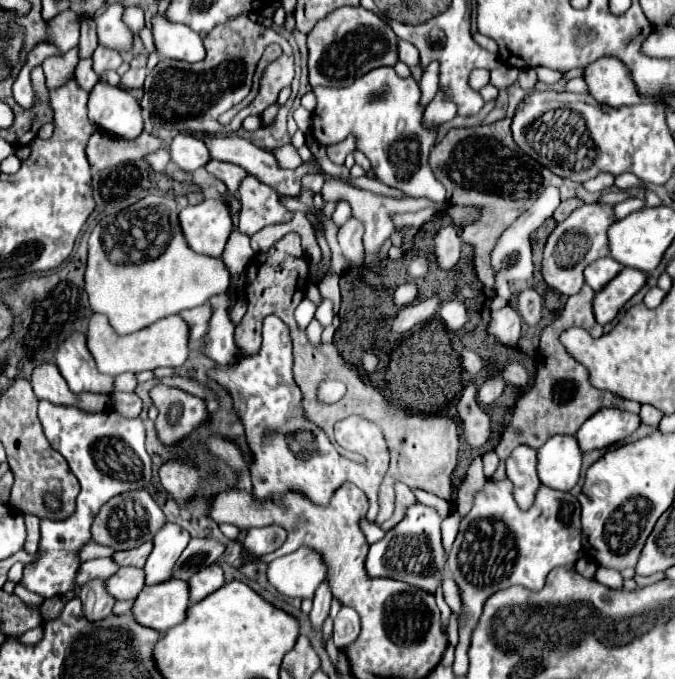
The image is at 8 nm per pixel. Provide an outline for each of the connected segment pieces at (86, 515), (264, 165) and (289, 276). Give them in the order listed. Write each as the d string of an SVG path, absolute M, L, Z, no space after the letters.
M38 401L38 417L52 449L70 461L70 469L80 481L76 511L70 517L62 521L40 519L38 553L32 563L24 565L24 575L20 581L28 591L38 593L42 599L52 599L76 589L76 575L82 565L80 551L88 541L92 541L90 525L100 507L120 493L148 487L152 463L144 449L142 419L124 419L114 411L90 415L78 407L58 407L48 401Z
M190 133L190 135L196 135L196 137L202 137L210 143L210 155L212 159L216 161L226 161L226 163L234 163L234 165L240 165L244 167L250 175L254 175L260 183L272 187L278 195L290 195L290 197L298 197L300 195L300 179L302 175L306 173L314 173L316 171L316 161L314 163L304 163L300 165L298 169L284 169L278 165L278 159L266 151L266 149L260 149L256 147L252 141L248 139L242 139L242 137L236 137L236 135L226 135L226 137L208 137L204 133Z
M288 233L284 235L270 251L259 253L252 259L258 271L256 275L248 277L248 287L246 287L246 297L248 297L248 311L242 319L242 323L236 327L234 339L242 347L246 355L256 355L262 345L260 329L264 317L270 313L276 313L282 321L286 321L290 327L294 327L294 309L298 303L304 299L306 287L308 287L308 259L300 247L300 235L298 233Z

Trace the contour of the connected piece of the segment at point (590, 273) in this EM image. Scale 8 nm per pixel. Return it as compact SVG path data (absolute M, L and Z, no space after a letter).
M612 257L598 259L598 263L590 263L590 267L586 267L584 279L594 291L602 291L622 269L624 269L624 265L614 263Z

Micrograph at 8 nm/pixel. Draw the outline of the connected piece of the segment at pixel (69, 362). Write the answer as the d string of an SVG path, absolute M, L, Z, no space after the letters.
M70 335L70 339L58 347L56 365L60 365L60 373L72 393L114 395L114 377L100 375L84 335Z

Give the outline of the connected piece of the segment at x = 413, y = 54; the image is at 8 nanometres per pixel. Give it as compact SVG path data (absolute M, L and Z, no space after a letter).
M400 41L400 51L398 51L398 55L400 55L400 61L404 61L408 67L420 65L418 49L416 49L412 43L408 43L408 41Z

